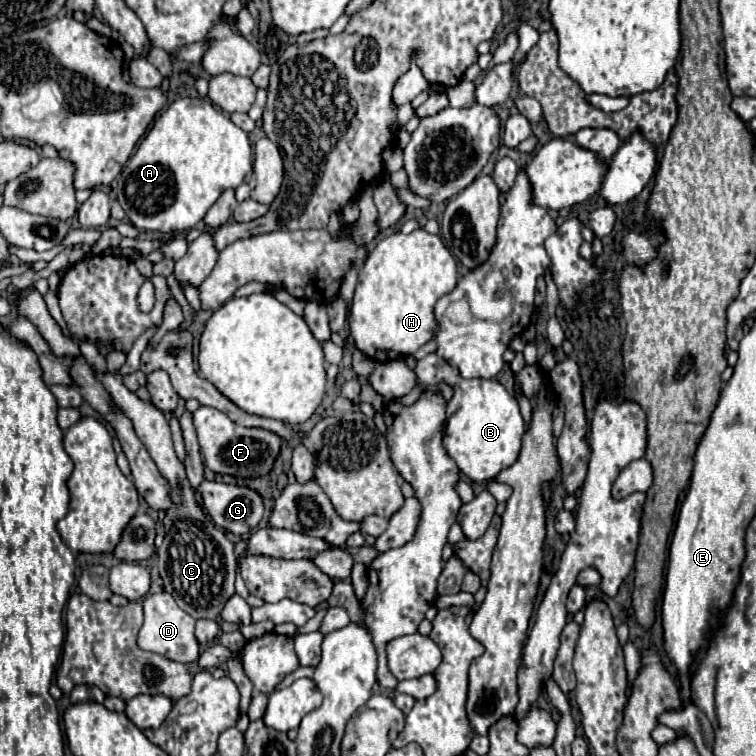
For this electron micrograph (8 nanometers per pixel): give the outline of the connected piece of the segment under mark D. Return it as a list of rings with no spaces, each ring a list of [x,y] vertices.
[[[168,592],[150,594],[144,600],[144,624],[138,634],[138,646],[142,650],[156,652],[156,654],[166,656],[176,662],[184,662],[184,664],[196,662],[198,654],[200,654],[200,644],[194,636],[194,624],[196,624],[196,620],[188,612],[178,608],[172,594],[168,594]]]

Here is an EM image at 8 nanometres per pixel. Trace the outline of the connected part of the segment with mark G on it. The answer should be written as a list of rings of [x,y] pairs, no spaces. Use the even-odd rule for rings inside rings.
[[[204,480],[198,488],[198,494],[202,496],[202,508],[206,512],[206,516],[224,532],[240,536],[240,538],[248,538],[250,532],[258,526],[258,522],[262,520],[264,514],[264,504],[262,498],[248,488],[240,488],[240,486],[230,486],[230,484],[220,484],[220,482],[208,482]]]

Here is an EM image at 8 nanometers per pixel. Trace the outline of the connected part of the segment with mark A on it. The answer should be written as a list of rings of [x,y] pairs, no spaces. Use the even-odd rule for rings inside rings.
[[[178,98],[156,118],[154,126],[140,142],[136,154],[124,166],[118,178],[118,202],[124,208],[128,220],[138,230],[180,234],[194,228],[224,190],[238,188],[250,170],[252,170],[252,146],[248,134],[236,124],[232,124],[232,120],[226,118],[208,100]]]

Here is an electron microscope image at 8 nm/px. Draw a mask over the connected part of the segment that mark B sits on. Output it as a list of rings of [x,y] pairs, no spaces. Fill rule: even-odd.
[[[428,354],[416,362],[416,376],[424,386],[434,386],[438,382],[448,382],[454,386],[456,394],[448,402],[444,448],[462,470],[462,474],[466,474],[466,478],[472,482],[494,480],[500,470],[512,466],[518,460],[526,426],[522,424],[522,414],[518,410],[516,398],[508,394],[500,382],[484,378],[464,380],[458,376],[456,368],[444,362],[438,354]]]

